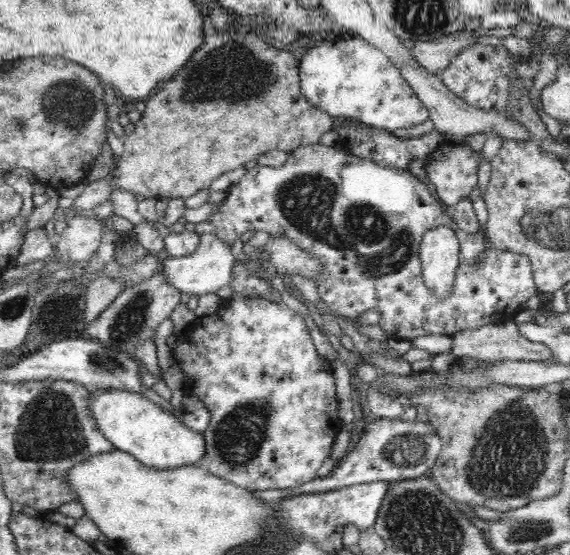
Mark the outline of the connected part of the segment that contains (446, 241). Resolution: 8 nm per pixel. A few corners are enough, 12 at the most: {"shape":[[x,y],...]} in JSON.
{"shape":[[450,227],[422,237],[423,282],[439,300],[452,295],[459,238]]}

